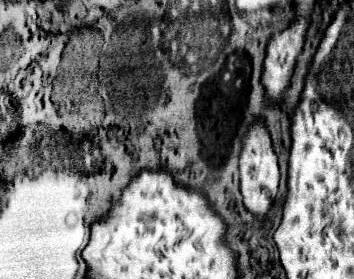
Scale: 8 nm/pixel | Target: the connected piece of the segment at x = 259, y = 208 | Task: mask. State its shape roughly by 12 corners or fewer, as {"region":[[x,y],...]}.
{"region":[[248,128],[240,154],[244,208],[264,220],[276,198],[278,162],[268,128]]}

